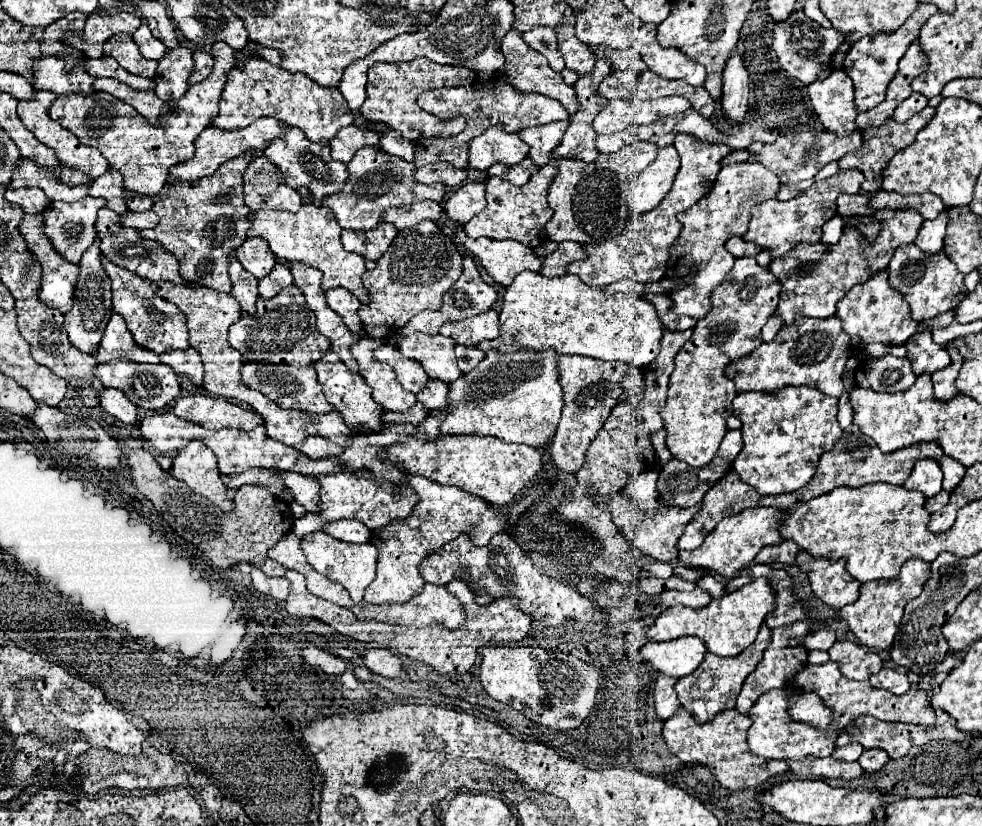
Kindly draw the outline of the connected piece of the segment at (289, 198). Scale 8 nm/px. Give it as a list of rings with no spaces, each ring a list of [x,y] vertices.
[[[257,156],[243,174],[245,182],[245,204],[251,210],[289,210],[299,212],[301,198],[299,194],[289,188],[283,180],[283,174],[275,164],[269,160],[263,160],[263,156]]]

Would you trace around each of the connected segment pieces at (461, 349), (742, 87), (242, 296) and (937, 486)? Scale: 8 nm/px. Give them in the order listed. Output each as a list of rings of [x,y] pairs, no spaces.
[[[457,346],[455,348],[455,356],[459,360],[459,370],[463,374],[467,374],[483,360],[485,352],[481,348],[477,348],[477,346]]]
[[[737,48],[731,50],[725,70],[725,88],[723,88],[723,116],[731,122],[743,122],[747,112],[747,96],[749,96],[749,74],[743,66],[743,60]]]
[[[231,254],[231,266],[229,266],[229,278],[233,284],[231,294],[235,296],[235,300],[241,306],[241,312],[245,316],[253,316],[255,314],[255,302],[257,302],[257,278],[251,276],[235,258],[235,254]]]
[[[917,460],[911,476],[907,478],[907,482],[903,484],[907,490],[919,490],[923,492],[927,498],[933,498],[941,492],[941,468],[939,464],[935,464],[935,460]]]

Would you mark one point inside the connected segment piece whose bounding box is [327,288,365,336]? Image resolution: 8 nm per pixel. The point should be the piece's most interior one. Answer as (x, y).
(340, 300)

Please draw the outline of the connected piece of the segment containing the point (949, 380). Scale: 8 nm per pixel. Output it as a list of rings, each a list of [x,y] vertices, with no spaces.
[[[949,342],[947,344],[949,348],[949,354],[951,354],[951,364],[939,372],[933,374],[933,388],[935,388],[935,398],[939,396],[941,400],[947,400],[947,398],[953,398],[957,394],[955,390],[955,378],[957,378],[957,372],[961,368],[961,356],[959,352],[955,350],[955,346]]]

